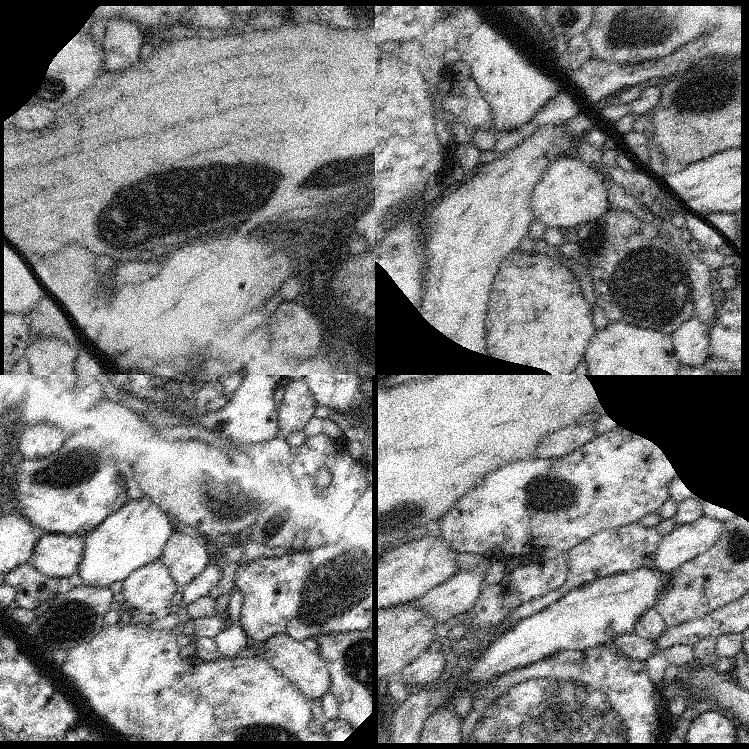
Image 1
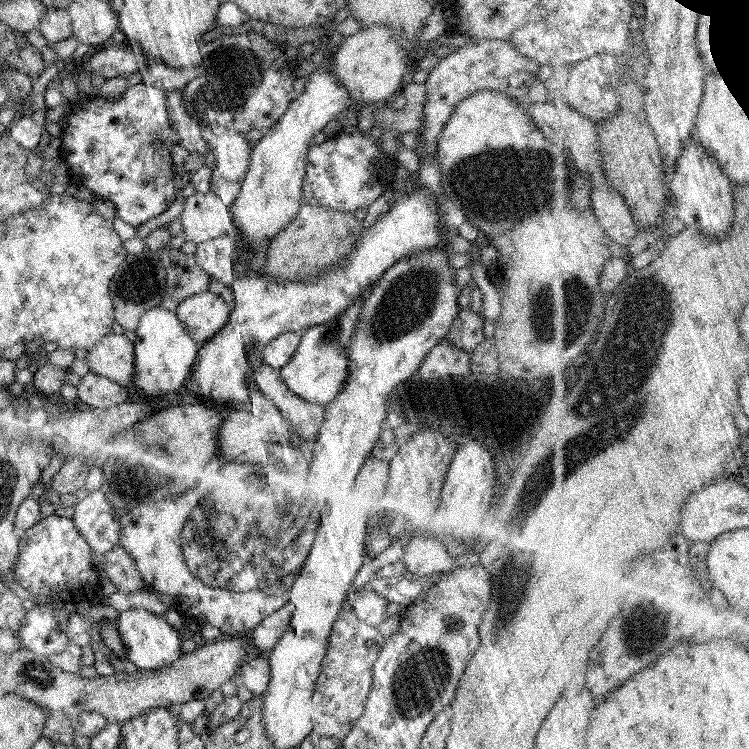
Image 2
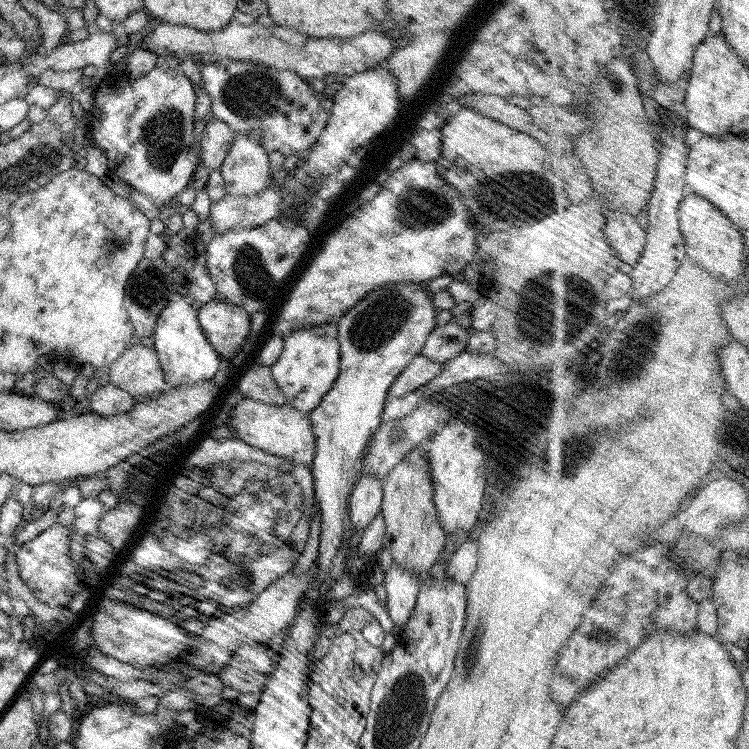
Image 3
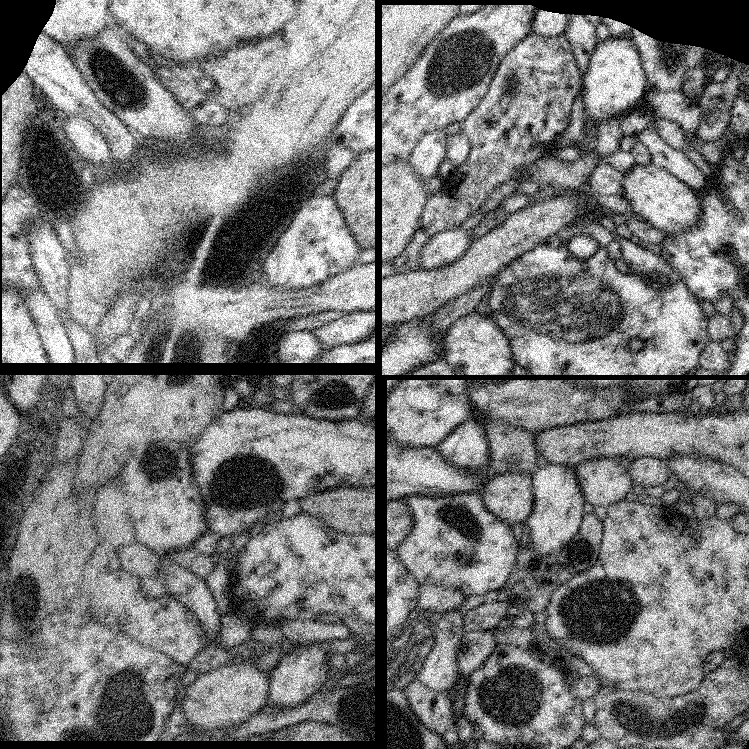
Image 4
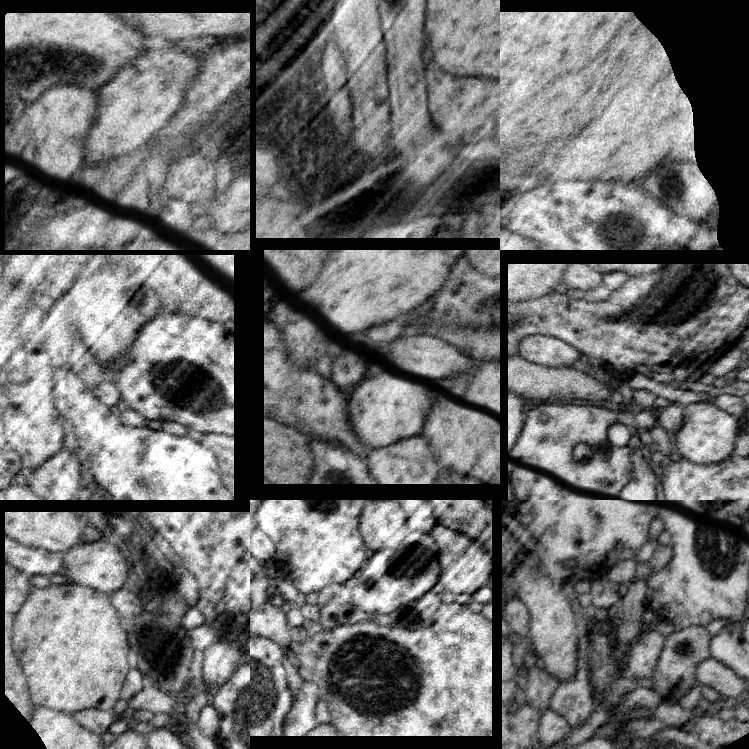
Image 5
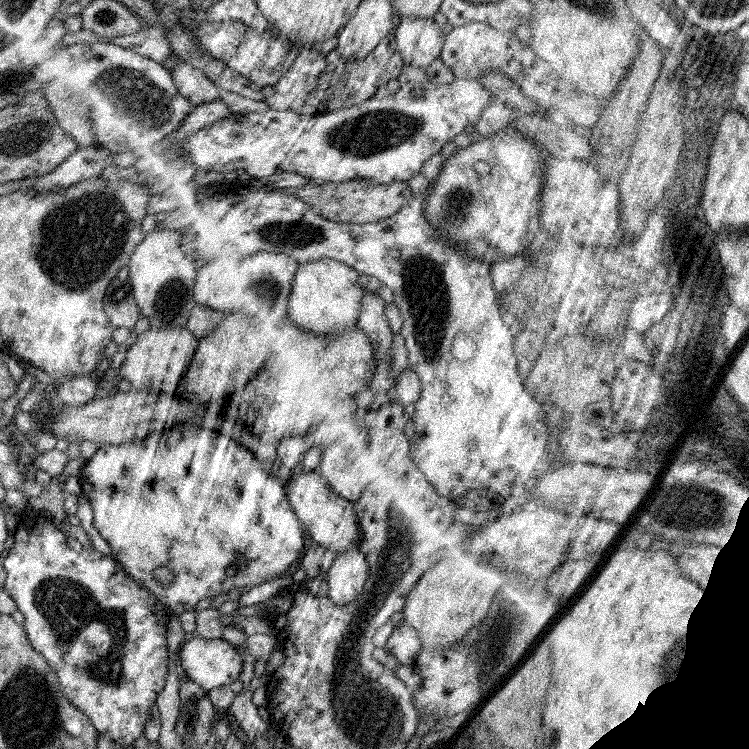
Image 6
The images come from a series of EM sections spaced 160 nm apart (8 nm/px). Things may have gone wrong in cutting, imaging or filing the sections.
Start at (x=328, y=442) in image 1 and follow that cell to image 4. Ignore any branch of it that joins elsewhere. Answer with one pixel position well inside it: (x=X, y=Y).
(x=735, y=250)

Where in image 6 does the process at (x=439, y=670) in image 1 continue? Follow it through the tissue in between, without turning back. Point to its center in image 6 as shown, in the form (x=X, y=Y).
(x=347, y=575)

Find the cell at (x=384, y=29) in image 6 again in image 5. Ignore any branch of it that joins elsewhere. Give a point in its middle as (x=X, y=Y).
(x=101, y=565)

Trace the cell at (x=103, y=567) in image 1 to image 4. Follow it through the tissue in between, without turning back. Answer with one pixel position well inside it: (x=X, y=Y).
(x=556, y=516)

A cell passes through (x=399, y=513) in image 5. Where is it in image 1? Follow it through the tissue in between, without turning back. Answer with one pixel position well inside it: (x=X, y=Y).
(x=58, y=555)

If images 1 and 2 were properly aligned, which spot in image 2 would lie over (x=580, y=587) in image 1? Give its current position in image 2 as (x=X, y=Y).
(x=343, y=631)

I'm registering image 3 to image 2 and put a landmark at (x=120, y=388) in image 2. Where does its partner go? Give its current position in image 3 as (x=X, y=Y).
(x=138, y=398)

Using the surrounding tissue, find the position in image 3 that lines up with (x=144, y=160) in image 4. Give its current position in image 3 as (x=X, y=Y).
(x=650, y=486)

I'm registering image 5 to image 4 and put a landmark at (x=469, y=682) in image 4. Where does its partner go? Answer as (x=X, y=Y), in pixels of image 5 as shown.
(x=244, y=673)

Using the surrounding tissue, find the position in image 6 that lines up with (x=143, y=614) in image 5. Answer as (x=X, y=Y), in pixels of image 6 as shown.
(x=305, y=68)

